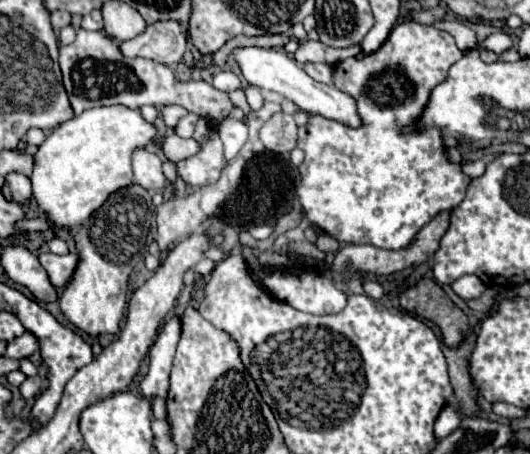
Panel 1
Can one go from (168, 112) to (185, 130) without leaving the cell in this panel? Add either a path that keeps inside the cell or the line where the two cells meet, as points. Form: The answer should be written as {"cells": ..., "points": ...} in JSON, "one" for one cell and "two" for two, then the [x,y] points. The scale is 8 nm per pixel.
{"cells":"two","points":[[173,130],[175,126],[177,126],[177,124],[179,123],[179,120],[185,116],[188,116],[190,113]]}

